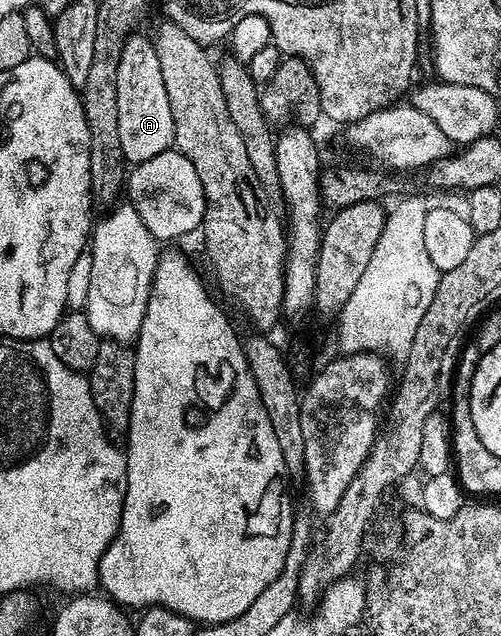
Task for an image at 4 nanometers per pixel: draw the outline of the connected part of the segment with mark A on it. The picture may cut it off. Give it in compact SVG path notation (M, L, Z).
M137 33L131 34L121 47L117 70L117 112L119 114L120 147L127 164L152 161L152 157L174 147L172 105L168 101L168 92L164 90L164 77L160 74L160 61L156 61L156 49L147 36L145 39Z

